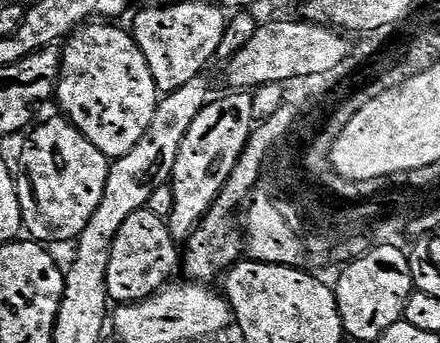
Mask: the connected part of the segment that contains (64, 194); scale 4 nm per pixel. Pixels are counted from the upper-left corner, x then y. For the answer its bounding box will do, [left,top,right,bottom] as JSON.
[19,114,109,246]

